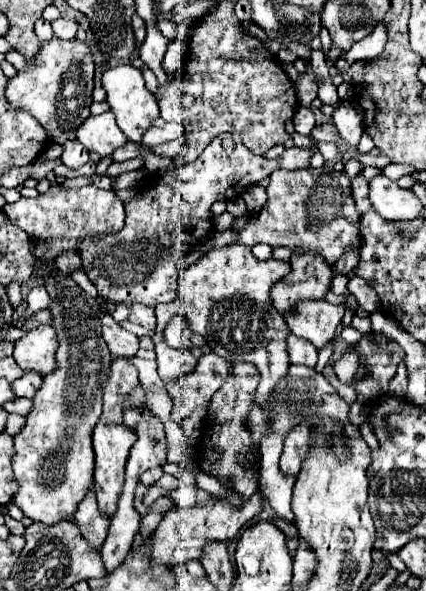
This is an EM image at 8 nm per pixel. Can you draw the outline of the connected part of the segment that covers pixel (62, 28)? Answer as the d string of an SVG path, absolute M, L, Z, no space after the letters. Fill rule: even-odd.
M55 19L51 21L53 25L53 33L59 37L59 39L73 39L75 37L75 31L77 31L77 23L69 21L69 19Z

